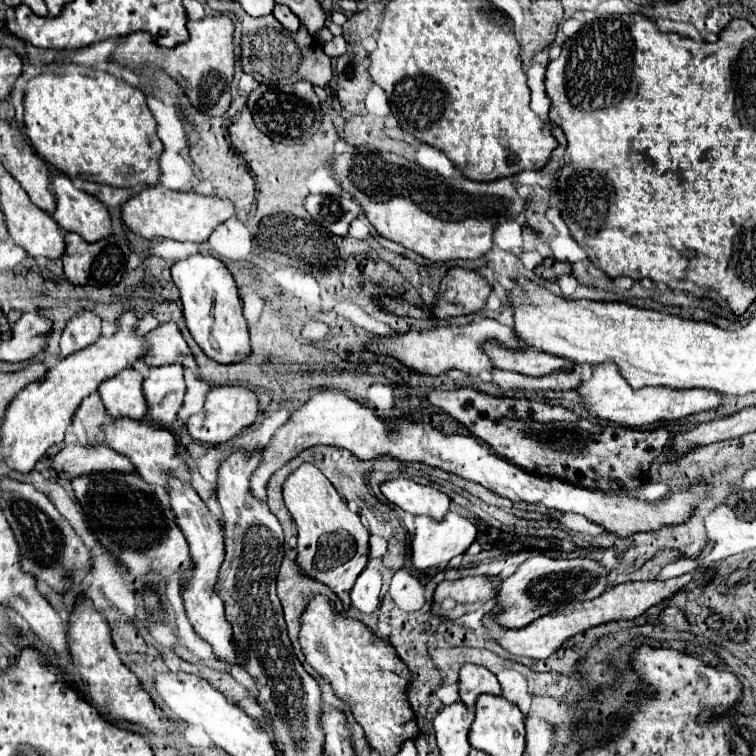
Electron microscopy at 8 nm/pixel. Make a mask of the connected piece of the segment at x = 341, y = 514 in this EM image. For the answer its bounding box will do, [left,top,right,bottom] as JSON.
[283,462,369,608]

